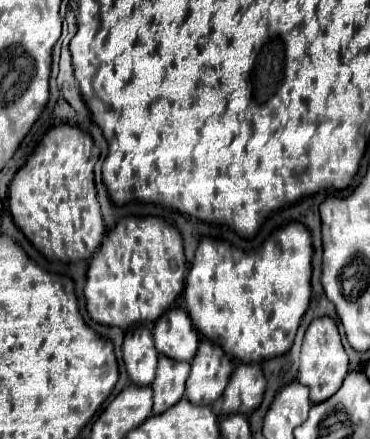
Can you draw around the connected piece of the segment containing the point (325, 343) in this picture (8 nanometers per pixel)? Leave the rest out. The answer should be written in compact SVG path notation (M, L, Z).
M330 316L314 318L306 330L304 344L302 344L298 382L310 388L310 400L316 404L330 398L342 386L346 374L348 374L348 354L342 346L342 338L336 322Z

